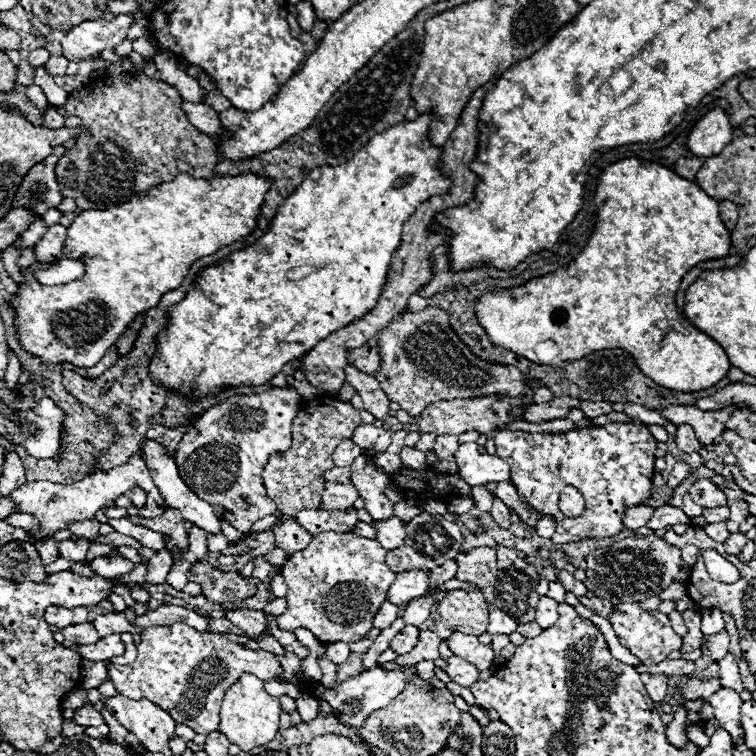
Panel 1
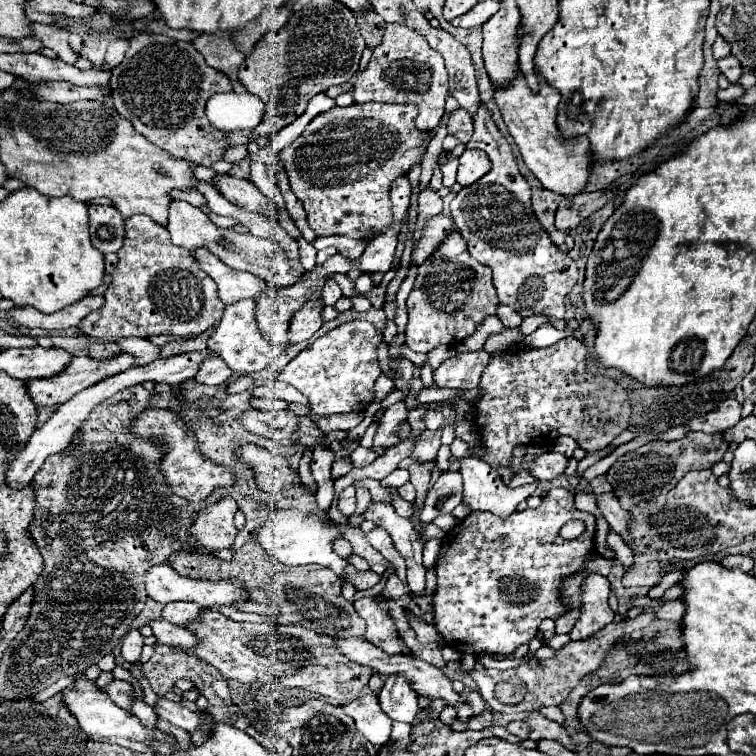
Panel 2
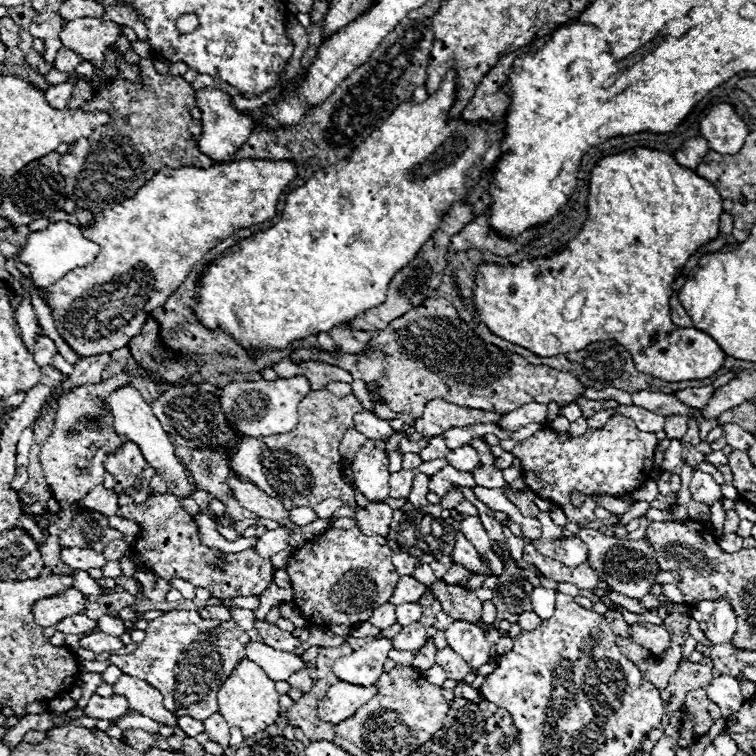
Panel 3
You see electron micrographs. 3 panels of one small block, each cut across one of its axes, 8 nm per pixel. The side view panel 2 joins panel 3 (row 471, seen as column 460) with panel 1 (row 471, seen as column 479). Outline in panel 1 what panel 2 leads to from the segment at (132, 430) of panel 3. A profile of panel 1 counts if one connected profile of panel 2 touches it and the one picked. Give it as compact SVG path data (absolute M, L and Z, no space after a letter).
M144 440L144 442L140 444L140 456L146 460L148 470L150 470L152 478L154 478L154 484L158 486L160 494L164 496L164 500L166 500L166 504L168 504L170 508L178 508L186 520L190 520L192 524L200 526L200 528L206 530L208 534L218 534L218 532L220 532L220 520L214 516L212 508L210 508L204 500L200 500L200 498L184 484L184 480L180 478L176 460L166 452L166 448L164 448L160 442L156 442L156 440Z

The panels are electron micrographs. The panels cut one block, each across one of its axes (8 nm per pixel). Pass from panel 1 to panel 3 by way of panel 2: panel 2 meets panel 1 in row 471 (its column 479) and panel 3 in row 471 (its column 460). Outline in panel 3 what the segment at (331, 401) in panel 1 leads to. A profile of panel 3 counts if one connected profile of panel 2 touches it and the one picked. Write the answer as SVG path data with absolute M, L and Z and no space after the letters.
M314 390L300 402L300 422L292 432L260 440L242 440L232 466L240 476L254 482L268 496L280 500L288 510L298 506L314 508L330 496L340 498L344 506L356 508L358 528L366 536L386 538L390 532L392 508L388 504L368 504L364 510L358 508L354 488L342 480L342 456L338 446L344 432L354 426L354 414L358 412L362 412L362 404L354 394L338 398L326 390Z

